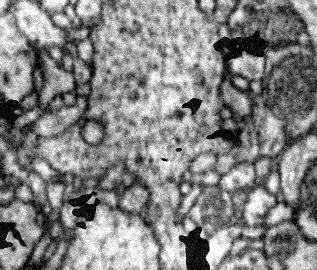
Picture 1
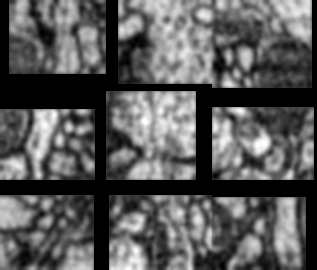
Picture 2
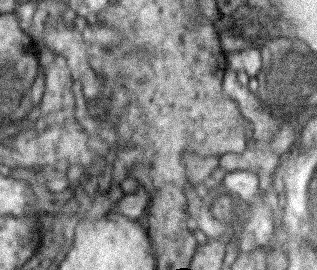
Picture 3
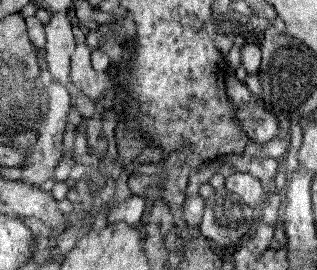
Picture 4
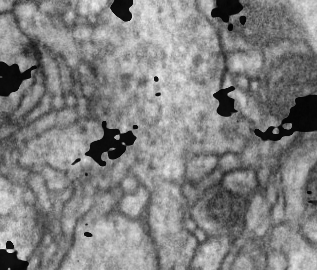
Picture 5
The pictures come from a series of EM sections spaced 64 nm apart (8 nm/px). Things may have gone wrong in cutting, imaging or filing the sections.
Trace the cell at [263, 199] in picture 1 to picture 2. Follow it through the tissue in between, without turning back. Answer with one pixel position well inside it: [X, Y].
[249, 252]

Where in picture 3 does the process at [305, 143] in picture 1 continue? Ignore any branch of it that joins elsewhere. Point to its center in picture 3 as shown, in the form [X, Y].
[295, 217]

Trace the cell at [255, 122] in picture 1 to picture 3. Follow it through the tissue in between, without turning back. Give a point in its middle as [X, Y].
[258, 158]

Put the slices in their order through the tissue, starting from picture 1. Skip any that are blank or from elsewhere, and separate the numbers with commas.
1, 5, 3, 2, 4

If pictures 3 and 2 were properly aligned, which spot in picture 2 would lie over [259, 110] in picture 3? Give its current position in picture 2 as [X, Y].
[256, 126]

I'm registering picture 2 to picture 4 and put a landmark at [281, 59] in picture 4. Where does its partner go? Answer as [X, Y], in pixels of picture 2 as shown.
[276, 57]

